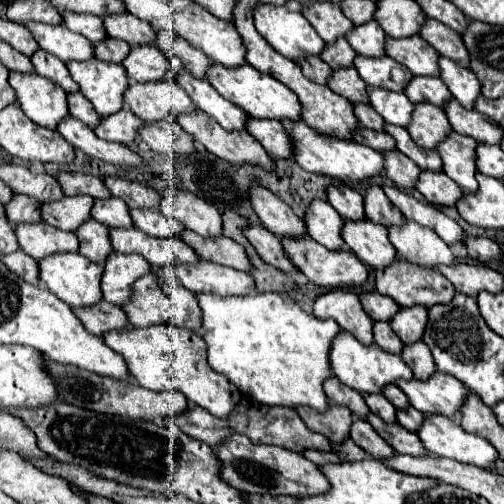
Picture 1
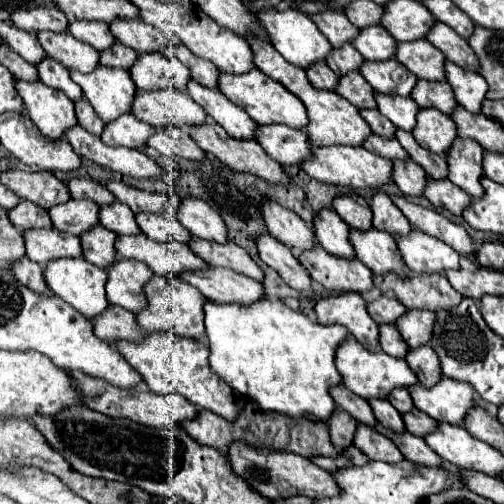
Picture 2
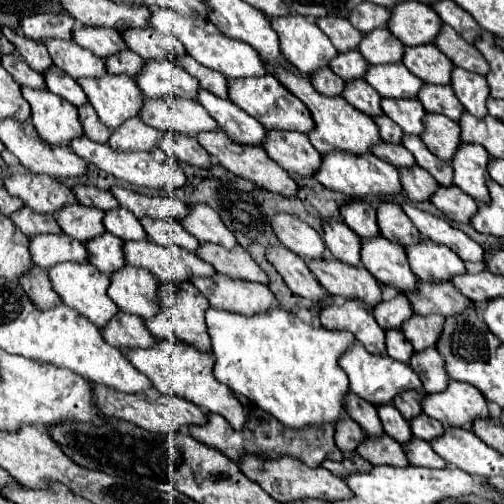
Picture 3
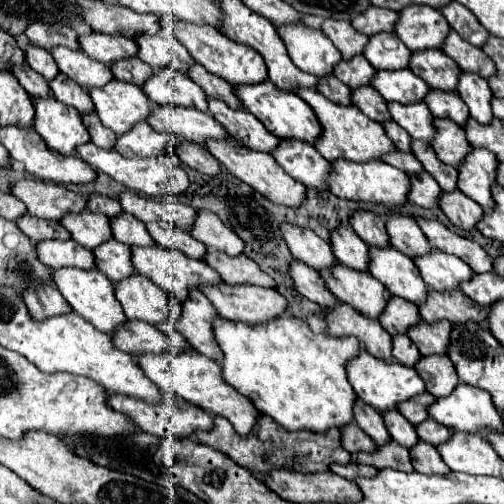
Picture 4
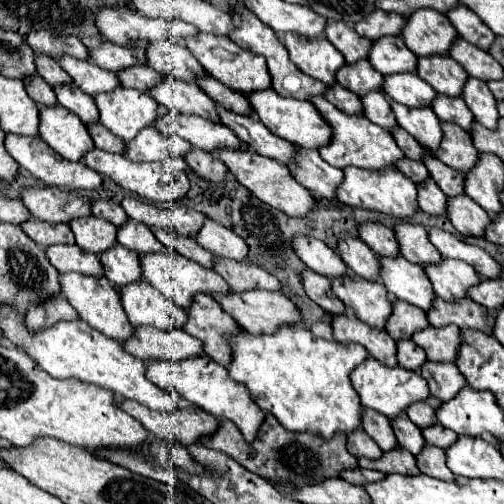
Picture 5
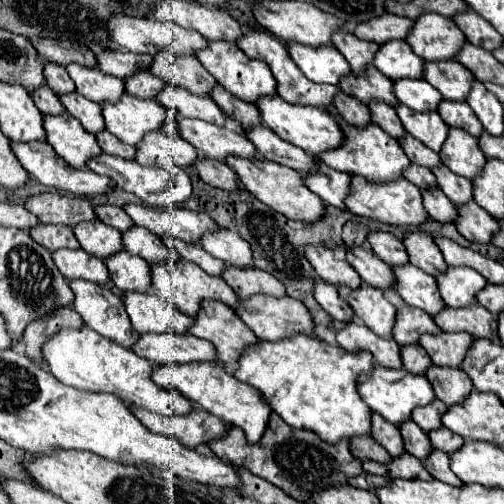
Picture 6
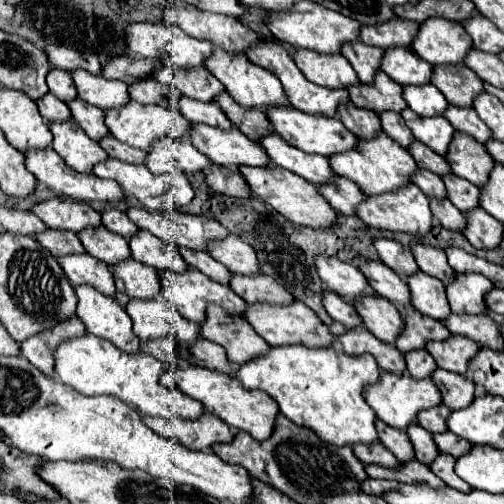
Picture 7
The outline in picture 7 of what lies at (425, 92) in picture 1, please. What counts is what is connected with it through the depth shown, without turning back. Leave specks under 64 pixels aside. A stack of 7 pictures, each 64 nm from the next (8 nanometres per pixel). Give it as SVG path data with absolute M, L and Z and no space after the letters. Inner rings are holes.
M448 106L448 112L444 112L444 118L458 130L468 136L472 136L476 142L486 144L492 138L490 128L478 118L474 108L458 108L458 106Z

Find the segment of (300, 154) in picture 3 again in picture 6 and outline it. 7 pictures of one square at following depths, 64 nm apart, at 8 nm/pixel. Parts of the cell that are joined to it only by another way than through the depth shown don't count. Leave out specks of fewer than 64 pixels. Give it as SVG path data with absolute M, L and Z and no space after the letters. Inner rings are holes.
M324 164L324 172L320 172L320 176L312 176L312 178L304 178L306 186L318 194L326 204L346 210L344 200L350 196L352 192L352 178L344 172L336 172L332 168L328 168Z

